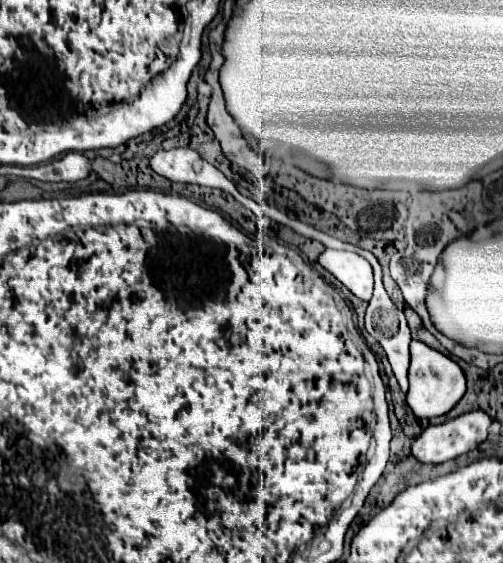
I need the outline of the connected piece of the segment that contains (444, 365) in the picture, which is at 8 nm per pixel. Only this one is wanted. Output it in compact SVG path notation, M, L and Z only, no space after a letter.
M413 340L411 342L411 366L409 366L409 392L407 406L417 418L437 418L447 414L465 394L465 376L463 370L445 354L429 348L427 344Z

